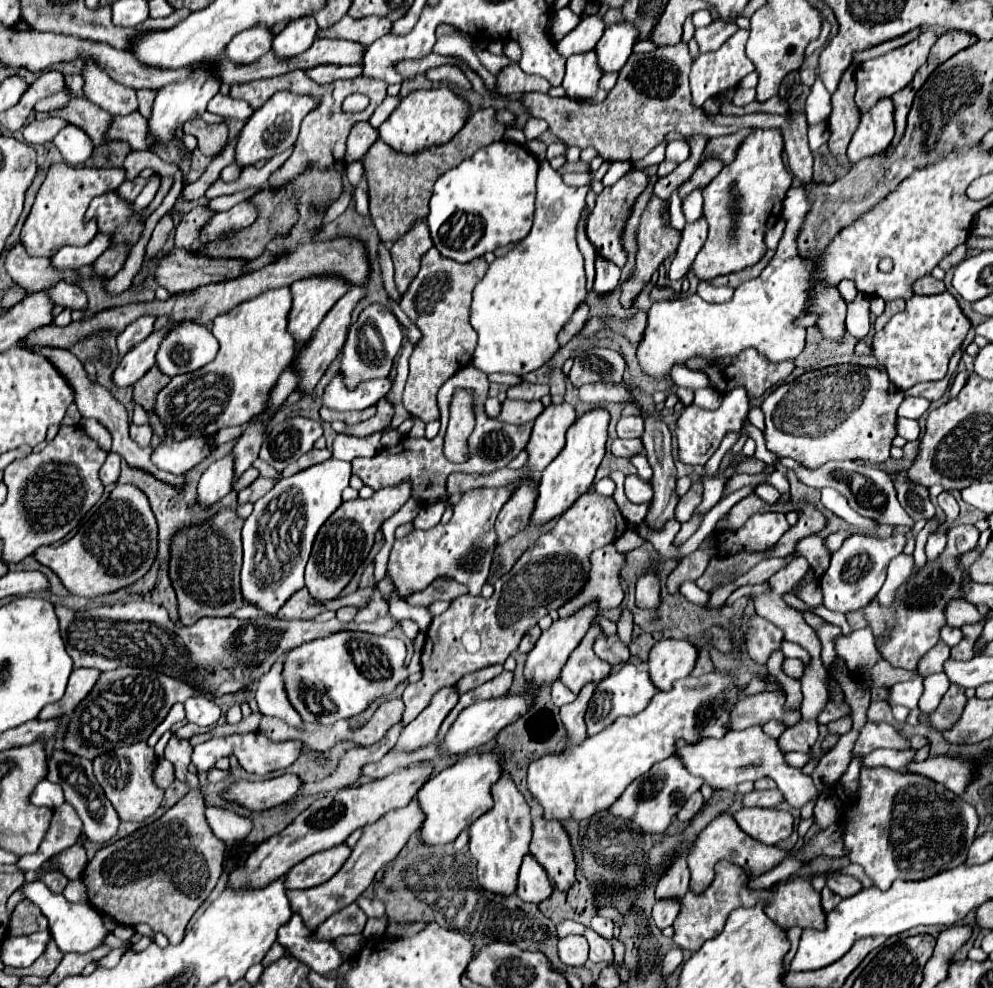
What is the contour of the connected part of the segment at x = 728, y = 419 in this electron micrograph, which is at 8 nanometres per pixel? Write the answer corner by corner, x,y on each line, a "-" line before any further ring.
736,387
734,391
728,391
722,399
722,405
714,411
706,411
706,409
688,405
682,411
682,415
678,419
678,427
676,427
680,460
686,465
704,465
714,455
714,451
718,449
718,445
726,433
742,429
742,421
746,419
748,409
750,409
750,397
744,387

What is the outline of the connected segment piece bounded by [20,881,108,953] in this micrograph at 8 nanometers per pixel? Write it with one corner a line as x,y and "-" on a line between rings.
26,881
20,887
20,891
24,893
26,899
34,901
42,909
42,913
50,923
50,933
62,953
88,953
96,949
102,943
102,939
108,935
102,923
102,915
96,911
90,911
88,903
68,903
64,895
54,895
50,889
46,889
42,881
32,881
32,883

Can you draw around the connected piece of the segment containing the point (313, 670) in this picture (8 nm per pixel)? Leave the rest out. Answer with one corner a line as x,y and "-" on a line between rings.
338,631
328,637
314,639
310,643
302,643
300,647
286,651
282,679
286,685
288,699
292,707
300,713
304,723
330,725
338,719
350,719
354,715
360,715
376,697
394,691
402,681
406,681
408,671
404,667
404,657
406,645
402,639
380,637
362,631

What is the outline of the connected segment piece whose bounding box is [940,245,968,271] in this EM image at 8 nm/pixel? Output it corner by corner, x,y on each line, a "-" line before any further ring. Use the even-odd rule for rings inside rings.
958,245
950,255
946,255
946,259
942,259
942,263
940,263
940,267
944,269
944,271
948,271
950,267
954,267
954,265
958,265
964,257
966,257
966,251
968,251
968,247
966,245

